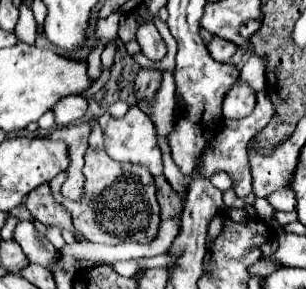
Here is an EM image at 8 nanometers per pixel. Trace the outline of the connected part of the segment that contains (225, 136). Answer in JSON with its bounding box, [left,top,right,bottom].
[202,91,274,199]

